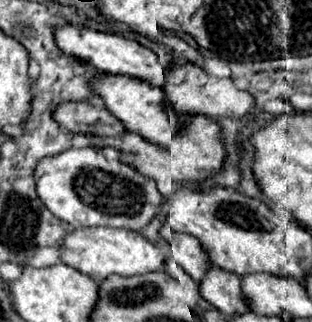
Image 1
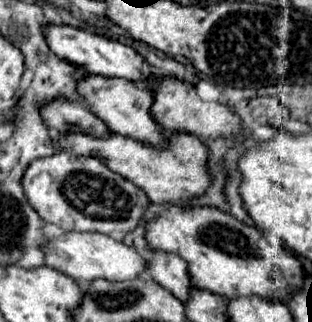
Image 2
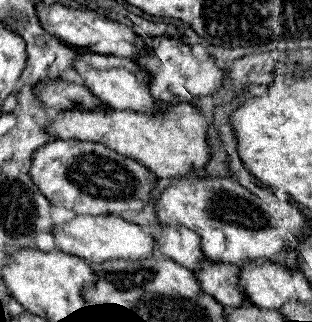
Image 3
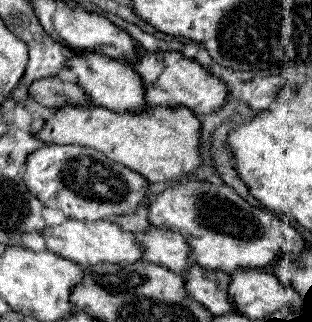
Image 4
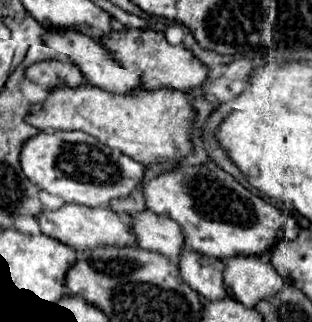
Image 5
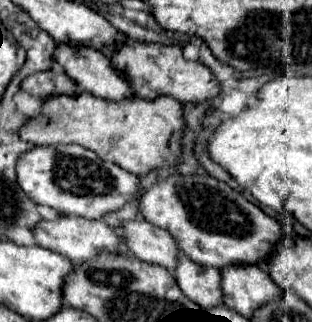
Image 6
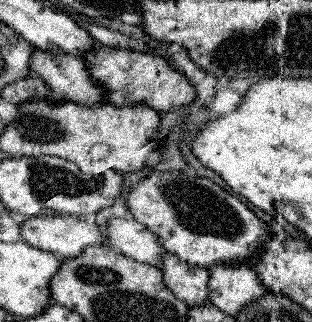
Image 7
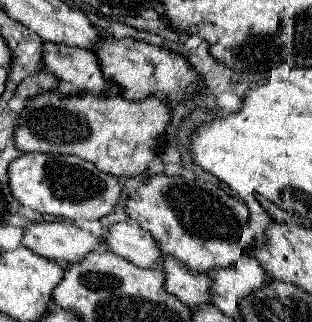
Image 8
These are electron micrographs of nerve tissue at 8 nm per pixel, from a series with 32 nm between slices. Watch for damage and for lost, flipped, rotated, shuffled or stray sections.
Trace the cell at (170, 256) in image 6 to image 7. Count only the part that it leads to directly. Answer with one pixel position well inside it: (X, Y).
(131, 239)

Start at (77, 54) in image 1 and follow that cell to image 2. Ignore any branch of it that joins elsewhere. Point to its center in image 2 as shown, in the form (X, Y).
(98, 56)

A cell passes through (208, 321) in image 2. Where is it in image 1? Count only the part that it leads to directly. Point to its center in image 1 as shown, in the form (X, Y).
(222, 290)

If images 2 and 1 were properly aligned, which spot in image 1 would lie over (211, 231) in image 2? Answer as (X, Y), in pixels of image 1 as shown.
(219, 206)

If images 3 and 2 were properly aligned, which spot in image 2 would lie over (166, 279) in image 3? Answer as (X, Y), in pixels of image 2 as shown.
(147, 301)

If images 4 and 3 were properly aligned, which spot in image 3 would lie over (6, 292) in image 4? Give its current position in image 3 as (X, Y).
(13, 291)

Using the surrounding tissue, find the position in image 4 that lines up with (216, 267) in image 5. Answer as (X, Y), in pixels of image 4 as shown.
(217, 279)

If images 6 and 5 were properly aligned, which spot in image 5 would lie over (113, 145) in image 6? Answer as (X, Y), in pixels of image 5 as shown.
(114, 132)

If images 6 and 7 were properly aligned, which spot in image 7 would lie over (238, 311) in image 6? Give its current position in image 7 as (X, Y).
(229, 313)

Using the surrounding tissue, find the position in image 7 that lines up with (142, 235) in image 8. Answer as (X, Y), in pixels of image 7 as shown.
(135, 229)

